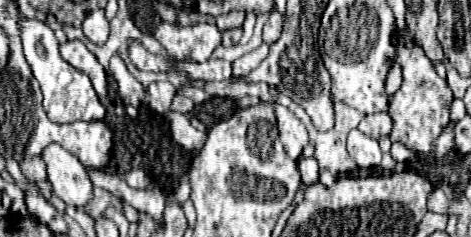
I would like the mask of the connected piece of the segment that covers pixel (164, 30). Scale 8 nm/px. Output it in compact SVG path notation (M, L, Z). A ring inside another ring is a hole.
M160 23L154 37L166 47L176 61L206 61L222 41L222 31L216 25L200 23L196 27L176 27Z

